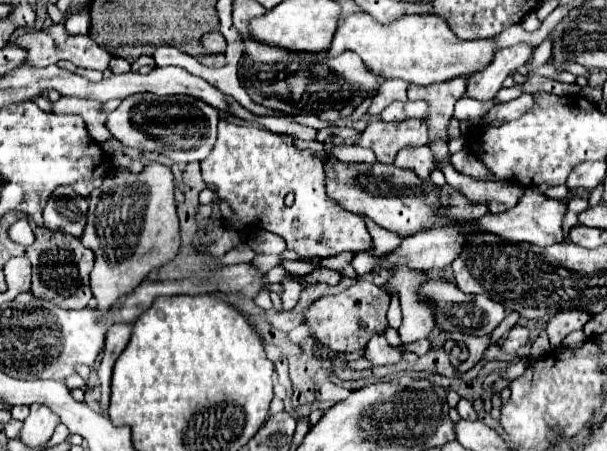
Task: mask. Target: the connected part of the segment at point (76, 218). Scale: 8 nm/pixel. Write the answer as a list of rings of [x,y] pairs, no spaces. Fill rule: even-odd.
[[[57,188],[43,210],[43,220],[51,232],[81,238],[87,226],[87,200],[79,198],[71,188]]]

